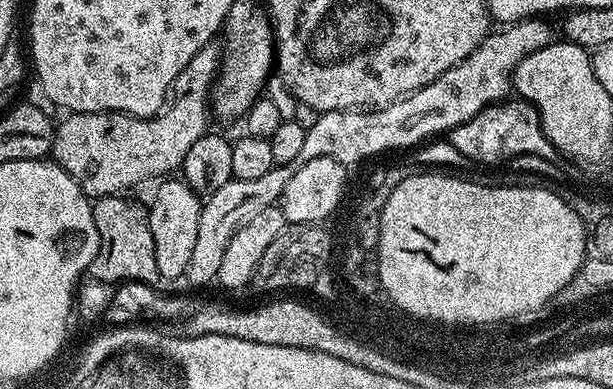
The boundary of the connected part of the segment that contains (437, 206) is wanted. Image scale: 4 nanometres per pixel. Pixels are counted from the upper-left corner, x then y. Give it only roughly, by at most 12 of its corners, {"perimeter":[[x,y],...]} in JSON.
{"perimeter":[[410,173],[383,280],[463,322],[534,312],[583,238],[560,194]]}

